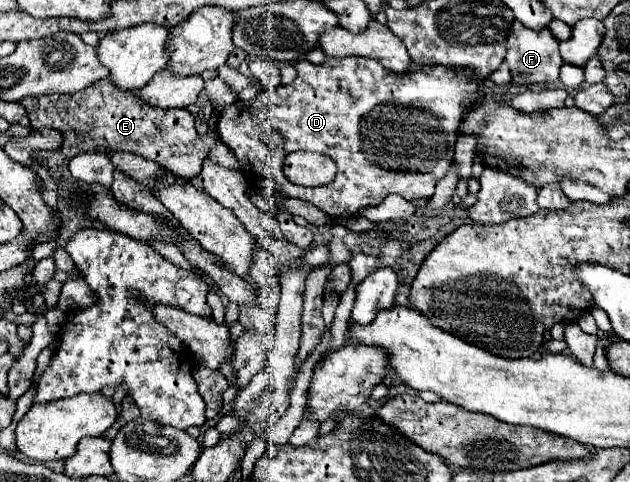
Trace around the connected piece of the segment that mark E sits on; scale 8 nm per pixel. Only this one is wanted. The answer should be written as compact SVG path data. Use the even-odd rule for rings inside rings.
M109 78L93 82L85 90L73 94L45 94L27 96L19 100L31 120L33 130L53 128L61 132L61 154L73 158L81 152L133 152L147 160L153 160L177 176L195 178L201 172L209 146L221 142L218 136L199 136L193 124L193 116L185 108L161 110L149 106L135 92L119 90Z

